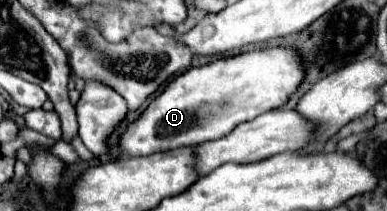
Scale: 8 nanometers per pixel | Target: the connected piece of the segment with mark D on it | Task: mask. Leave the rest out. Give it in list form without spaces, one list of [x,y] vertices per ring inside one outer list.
[[[267,48],[189,68],[171,80],[141,116],[127,126],[117,142],[119,152],[149,156],[163,152],[163,146],[197,146],[225,136],[237,124],[285,104],[303,80],[303,66],[299,62],[301,58],[295,56],[295,50]]]

